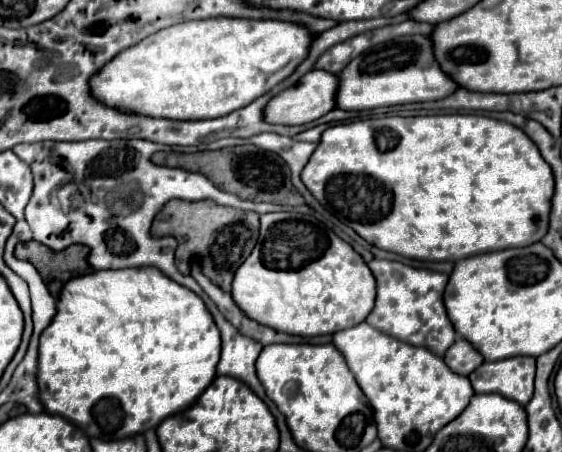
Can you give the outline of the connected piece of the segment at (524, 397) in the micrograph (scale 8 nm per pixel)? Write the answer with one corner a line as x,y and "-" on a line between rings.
527,355
483,363
469,375
475,393
501,393
523,407
533,397
533,379
535,359

